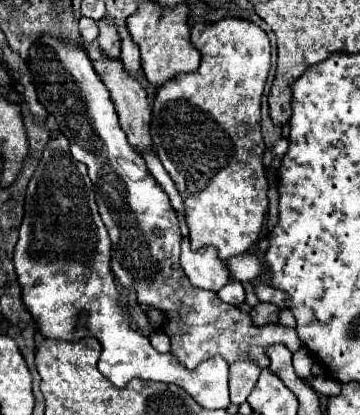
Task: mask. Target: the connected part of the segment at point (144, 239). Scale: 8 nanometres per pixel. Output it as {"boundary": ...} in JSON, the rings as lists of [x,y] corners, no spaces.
{"boundary":[[[41,33],[35,41],[35,51],[33,45],[29,49],[29,67],[39,103],[57,119],[57,125],[71,127],[71,155],[89,167],[99,215],[139,215],[139,243],[137,227],[133,227],[133,241],[125,239],[127,243],[115,243],[111,269],[123,287],[135,289],[143,309],[151,305],[167,315],[163,331],[171,339],[171,353],[187,369],[195,369],[213,355],[221,355],[227,363],[233,363],[243,351],[251,353],[261,367],[267,367],[269,357],[265,351],[273,343],[285,343],[293,353],[301,349],[295,327],[281,323],[255,327],[251,317],[239,307],[223,303],[215,291],[197,289],[189,283],[179,265],[181,231],[177,215],[167,193],[147,171],[143,157],[125,139],[127,135],[119,125],[109,91],[95,73],[87,53],[71,41]]]}

